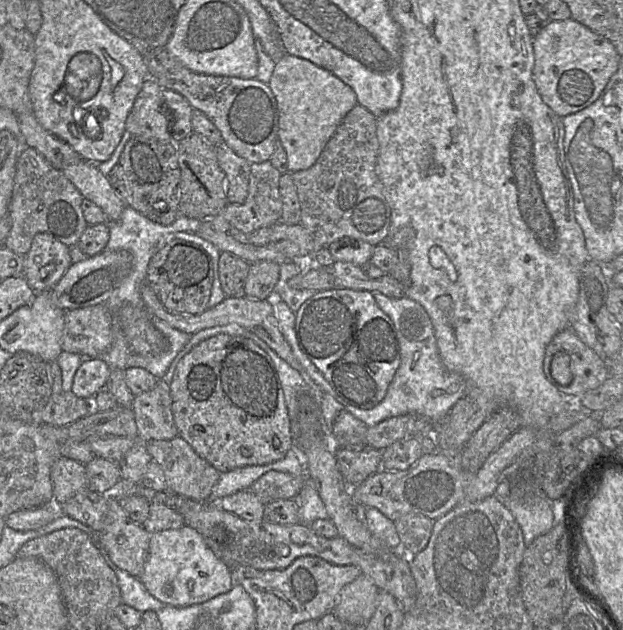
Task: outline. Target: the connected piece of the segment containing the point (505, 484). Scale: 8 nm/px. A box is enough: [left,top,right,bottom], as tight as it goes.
[494,468,554,546]

